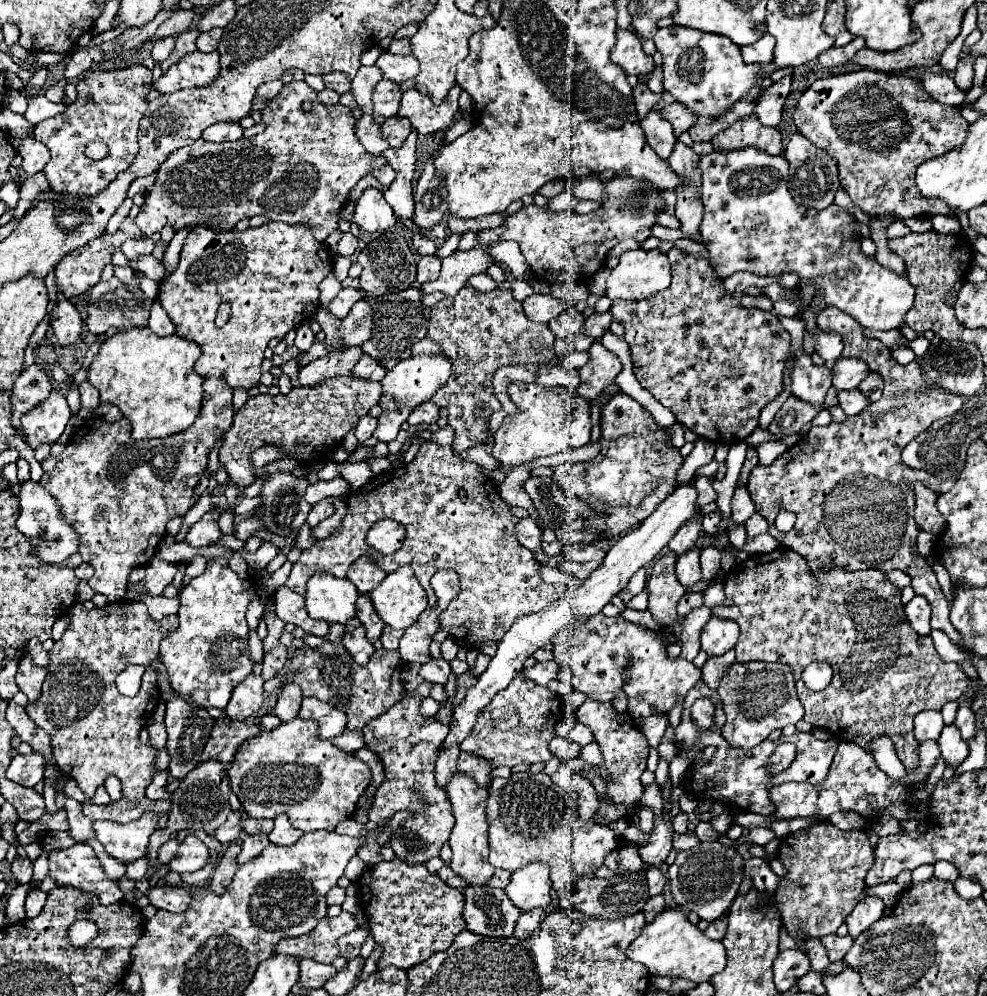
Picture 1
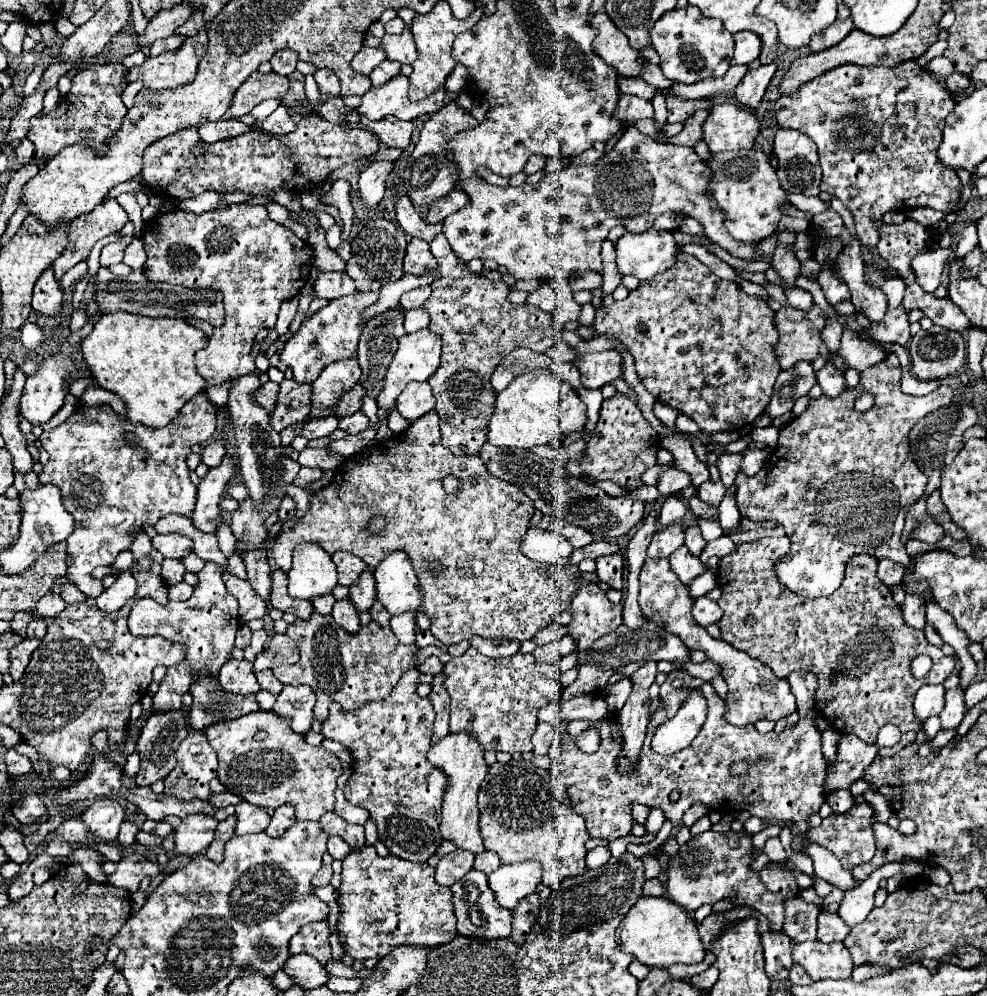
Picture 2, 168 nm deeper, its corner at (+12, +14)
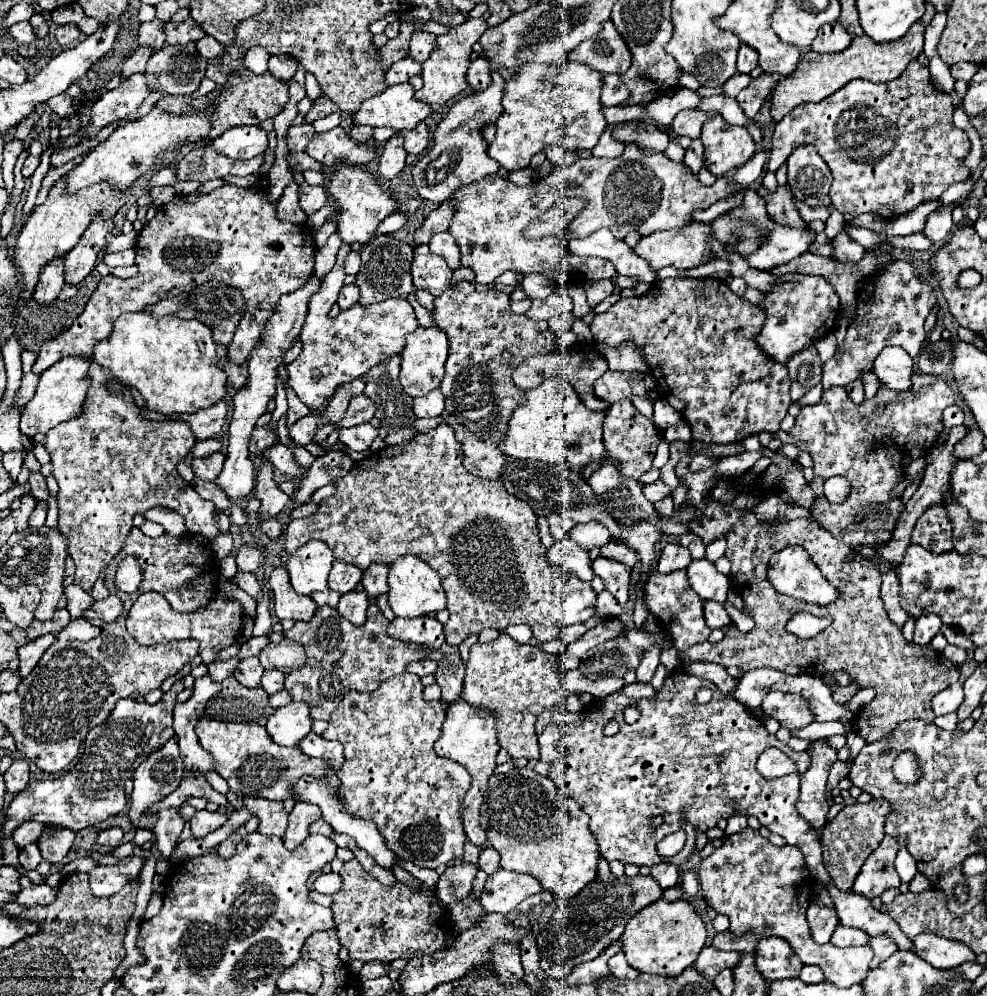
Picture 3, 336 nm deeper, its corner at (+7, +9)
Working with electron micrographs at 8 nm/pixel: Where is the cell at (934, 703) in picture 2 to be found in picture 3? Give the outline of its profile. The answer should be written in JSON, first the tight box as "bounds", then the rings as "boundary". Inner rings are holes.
{"bounds":[932,681,964,715],"boundary":[[[956,681],[952,683],[950,687],[946,687],[944,691],[940,691],[934,699],[932,699],[932,705],[934,705],[934,713],[936,715],[946,715],[946,713],[952,713],[956,711],[964,701],[964,689],[962,689],[962,683]]]}

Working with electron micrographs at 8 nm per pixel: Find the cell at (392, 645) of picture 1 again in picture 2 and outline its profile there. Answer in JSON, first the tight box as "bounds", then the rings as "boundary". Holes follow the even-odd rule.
{"bounds":[369,602,391,628],"boundary":[[[375,602],[375,604],[371,606],[369,612],[371,612],[371,620],[373,620],[373,622],[377,622],[377,624],[383,626],[383,628],[389,626],[389,618],[391,618],[391,614],[389,614],[379,602]]]}

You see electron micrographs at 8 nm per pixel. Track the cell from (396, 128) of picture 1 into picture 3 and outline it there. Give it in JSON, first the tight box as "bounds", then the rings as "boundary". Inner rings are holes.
{"bounds":[402,123,430,155],"boundary":[[[418,123],[416,129],[412,129],[412,131],[402,131],[402,139],[404,139],[404,149],[408,153],[420,155],[428,147],[428,141],[430,141],[426,123]]]}

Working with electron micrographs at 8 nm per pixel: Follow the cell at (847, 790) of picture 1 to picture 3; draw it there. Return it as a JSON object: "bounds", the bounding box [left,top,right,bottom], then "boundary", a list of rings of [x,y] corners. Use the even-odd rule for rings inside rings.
{"bounds":[934,713,958,731],"boundary":[[[948,713],[948,715],[942,715],[942,717],[936,717],[934,723],[940,727],[940,729],[948,729],[948,731],[954,731],[958,727],[958,717],[956,713]]]}

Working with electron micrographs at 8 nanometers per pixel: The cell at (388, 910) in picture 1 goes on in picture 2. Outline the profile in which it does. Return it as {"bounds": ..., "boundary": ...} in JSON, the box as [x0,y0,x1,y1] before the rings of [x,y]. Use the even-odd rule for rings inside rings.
{"bounds":[339,846,457,960],"boundary":[[[373,846],[353,850],[343,860],[339,904],[339,942],[355,960],[383,958],[395,946],[431,948],[457,936],[451,888],[435,882],[435,868],[391,854],[381,858]]]}

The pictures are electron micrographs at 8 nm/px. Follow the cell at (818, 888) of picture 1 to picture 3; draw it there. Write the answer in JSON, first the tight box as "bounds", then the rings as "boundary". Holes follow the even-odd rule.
{"bounds":[822,799,892,891],"boundary":[[[872,799],[870,803],[854,803],[844,807],[822,831],[822,851],[824,851],[824,865],[830,873],[834,885],[840,891],[850,891],[854,885],[856,875],[860,873],[868,855],[880,845],[884,837],[884,823],[886,817],[892,813],[892,805],[886,799]]]}

